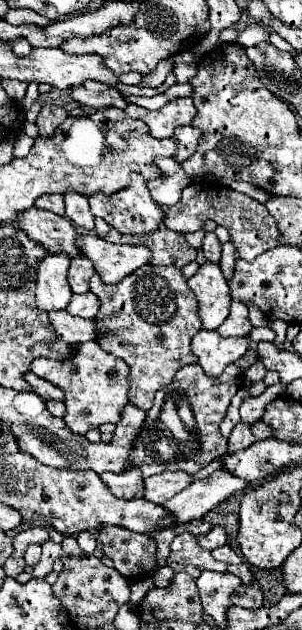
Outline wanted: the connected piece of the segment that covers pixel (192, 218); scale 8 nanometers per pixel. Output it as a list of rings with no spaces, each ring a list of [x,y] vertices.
[[[194,181],[192,185],[188,185],[182,191],[182,199],[174,207],[164,207],[164,209],[166,209],[164,225],[178,233],[198,231],[208,219],[226,227],[230,231],[230,241],[234,243],[238,257],[242,257],[246,261],[252,261],[260,253],[280,245],[280,229],[278,229],[274,217],[268,213],[268,209],[262,203],[252,201],[252,197],[248,197],[244,193],[236,193],[224,185]]]

